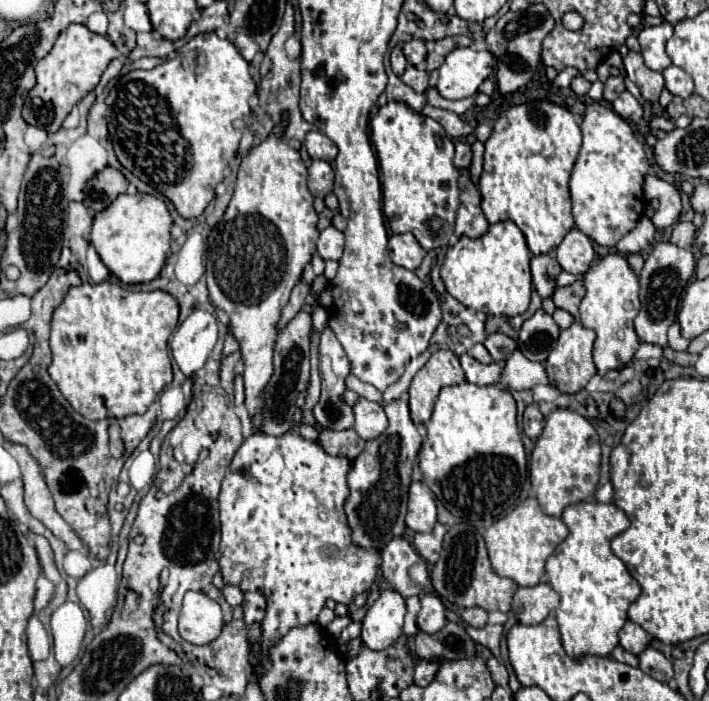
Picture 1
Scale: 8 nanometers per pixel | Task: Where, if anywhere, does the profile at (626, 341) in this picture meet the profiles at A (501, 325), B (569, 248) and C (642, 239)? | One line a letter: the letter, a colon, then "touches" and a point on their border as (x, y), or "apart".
A: apart
B: touches (590, 266)
C: touches (620, 252)

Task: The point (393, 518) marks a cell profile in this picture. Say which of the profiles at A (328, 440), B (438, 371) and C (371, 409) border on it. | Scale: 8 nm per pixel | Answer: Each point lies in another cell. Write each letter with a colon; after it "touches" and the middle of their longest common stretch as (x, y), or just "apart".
A: touches (360, 452)
B: touches (409, 413)
C: touches (385, 429)

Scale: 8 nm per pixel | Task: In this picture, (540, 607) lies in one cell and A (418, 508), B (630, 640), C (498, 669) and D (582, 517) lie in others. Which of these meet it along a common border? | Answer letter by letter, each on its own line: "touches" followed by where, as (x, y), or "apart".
A: apart
B: apart
C: apart
D: touches (555, 592)

